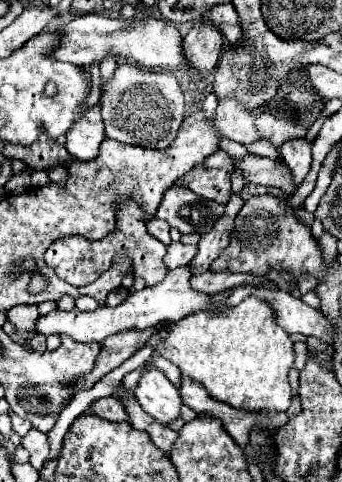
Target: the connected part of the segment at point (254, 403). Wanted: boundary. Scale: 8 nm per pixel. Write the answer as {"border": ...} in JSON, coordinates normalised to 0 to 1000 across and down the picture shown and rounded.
{"border":[[[722,616],[693,637],[670,641],[658,649],[623,649],[623,645],[564,649],[547,662],[506,670],[488,699],[471,703],[453,720],[442,716],[442,724],[453,732],[465,732],[471,741],[482,741],[488,749],[512,753],[529,766],[535,782],[553,782],[558,790],[588,795],[623,828],[664,836],[687,849],[728,853],[728,857],[781,853],[787,865],[798,865],[810,857],[833,853],[851,836],[851,803],[839,790],[839,774],[845,774],[845,766],[857,757],[857,741],[863,741],[857,707],[804,670],[798,641],[751,616]]]}

